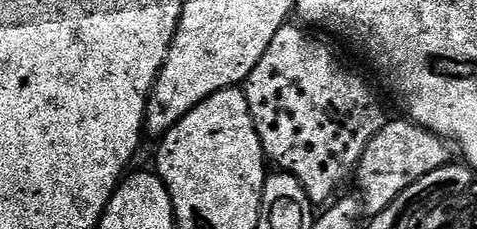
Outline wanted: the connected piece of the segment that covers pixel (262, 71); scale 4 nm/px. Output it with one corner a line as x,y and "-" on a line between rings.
287,23
275,35
275,39
271,39
271,43
267,47
267,51
263,51
263,59
259,59
259,63
255,63
255,67
251,71
251,75
243,83
243,92
247,103
251,107
251,119
255,123
255,131
259,131
259,143
263,143
263,151
266,158
270,162
277,161
276,168
282,173
289,173
303,185
303,191
307,191
307,195
313,201
314,206
321,207
326,203
334,200
337,188
344,183
345,180
352,178
355,173
354,167
359,163
359,159
363,155
363,151
367,151
367,143
371,143
371,139
375,139
375,135
379,135
381,128
385,126
387,114
381,110
381,105
377,102
375,94
369,90
369,85
357,73
352,73
349,69
344,69
337,62
337,57
324,45
321,41
316,41
313,37
308,37
304,33
304,28
296,29
293,23

